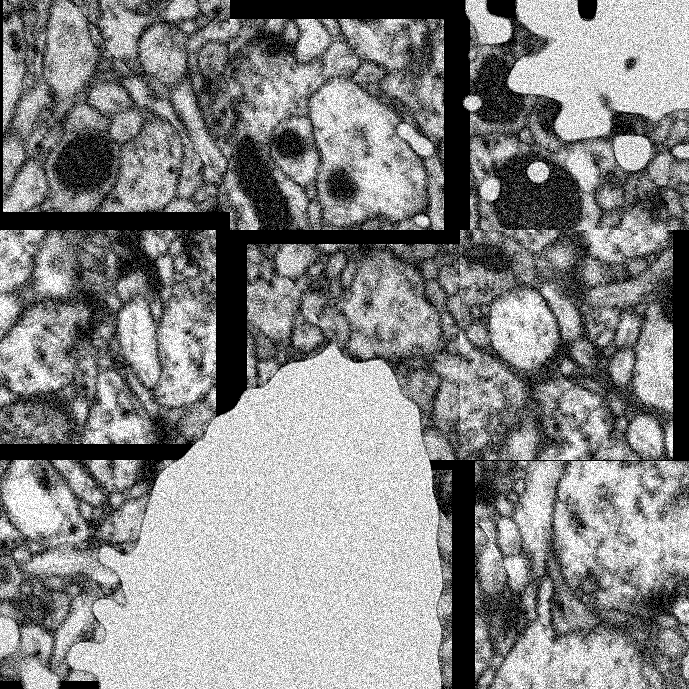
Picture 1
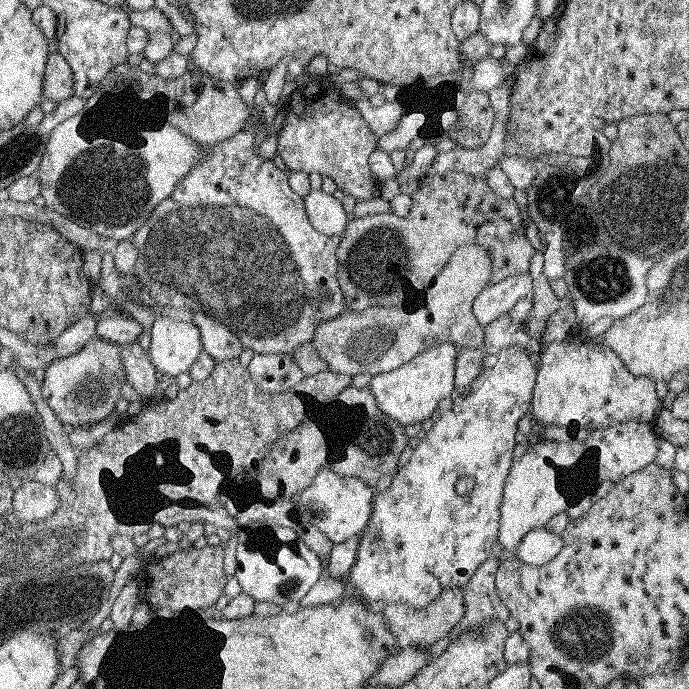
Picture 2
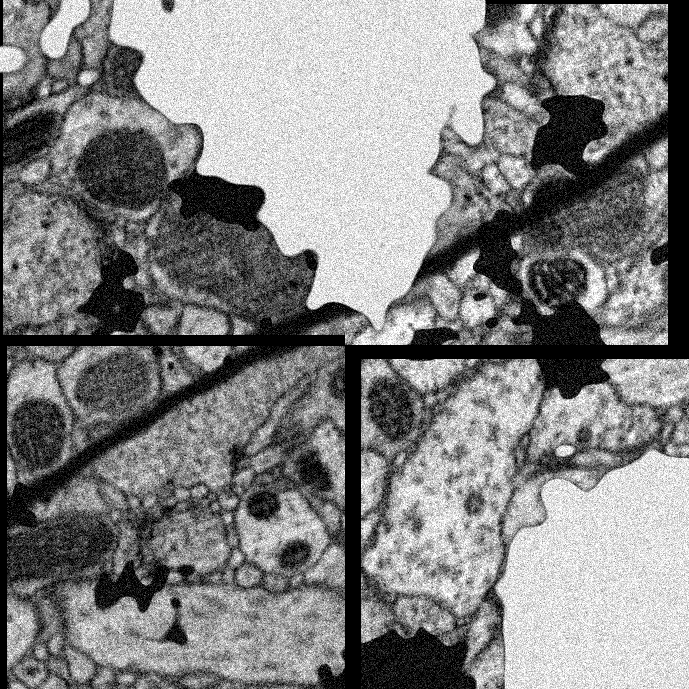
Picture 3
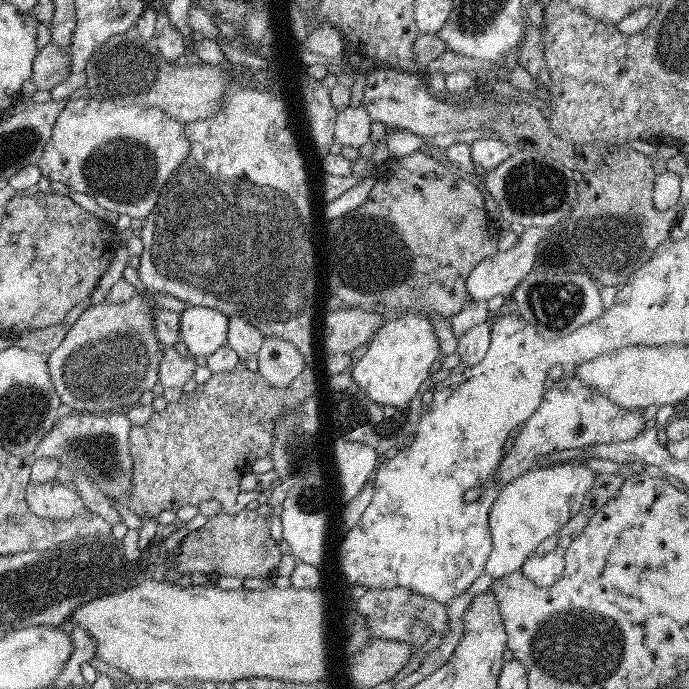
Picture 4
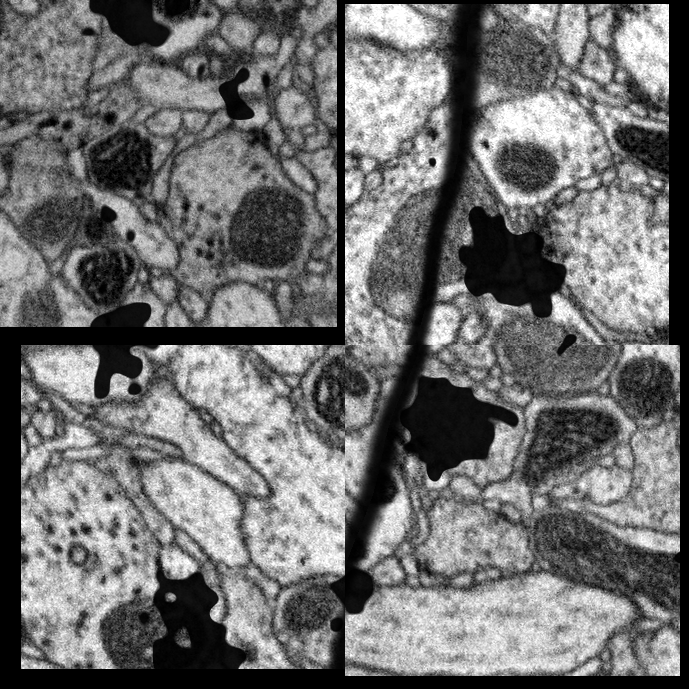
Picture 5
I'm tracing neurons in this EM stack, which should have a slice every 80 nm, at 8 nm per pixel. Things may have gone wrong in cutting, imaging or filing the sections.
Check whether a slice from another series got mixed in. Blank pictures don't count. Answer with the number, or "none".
1

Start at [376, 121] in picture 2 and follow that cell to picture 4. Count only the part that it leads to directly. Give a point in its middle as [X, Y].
[354, 127]

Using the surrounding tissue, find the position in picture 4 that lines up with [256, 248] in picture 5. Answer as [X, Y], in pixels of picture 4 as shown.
[392, 276]

